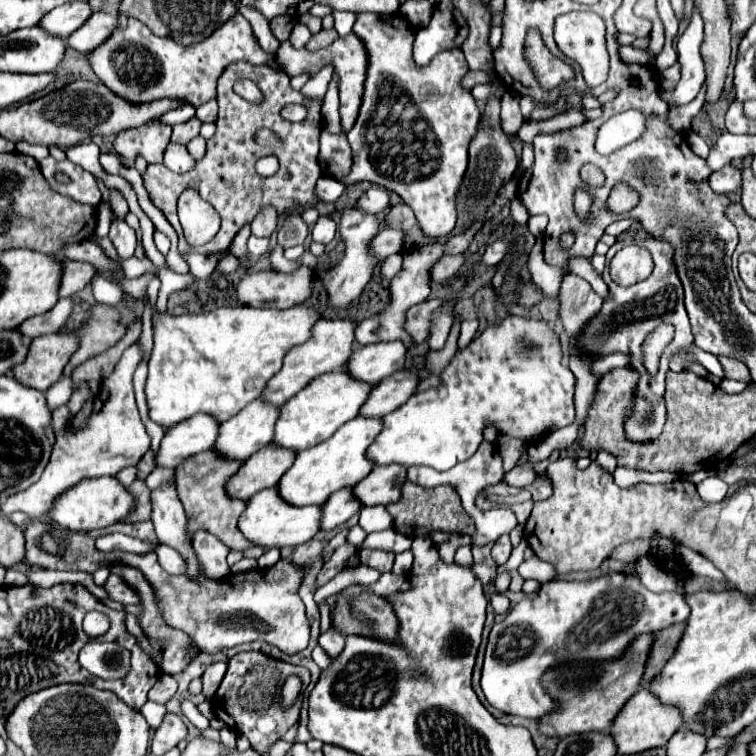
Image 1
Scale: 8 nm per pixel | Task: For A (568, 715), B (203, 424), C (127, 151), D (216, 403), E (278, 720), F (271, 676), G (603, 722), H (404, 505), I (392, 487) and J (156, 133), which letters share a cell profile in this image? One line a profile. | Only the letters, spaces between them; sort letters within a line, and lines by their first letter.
A G
B
C J
D
E F
H
I

